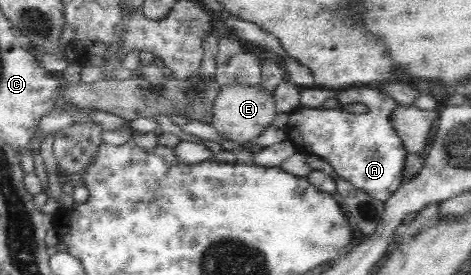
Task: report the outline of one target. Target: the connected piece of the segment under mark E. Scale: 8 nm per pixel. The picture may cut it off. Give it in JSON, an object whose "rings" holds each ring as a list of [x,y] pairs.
{"rings":[[[232,83],[223,86],[214,101],[213,119],[211,125],[216,129],[220,138],[232,143],[244,145],[254,138],[258,138],[262,132],[270,128],[277,108],[275,100],[264,91],[262,85],[248,86],[244,83]]]}

